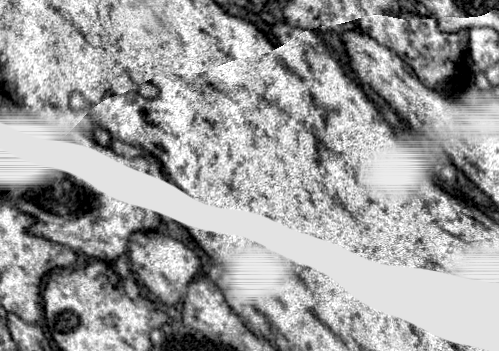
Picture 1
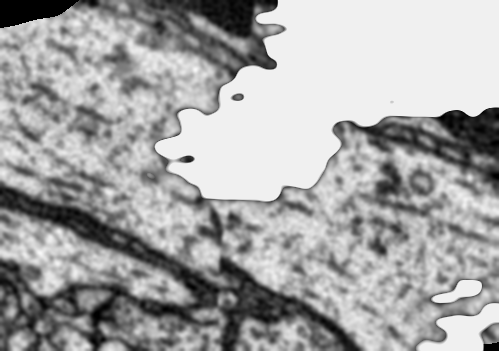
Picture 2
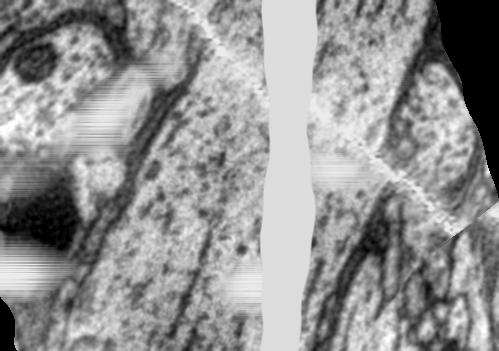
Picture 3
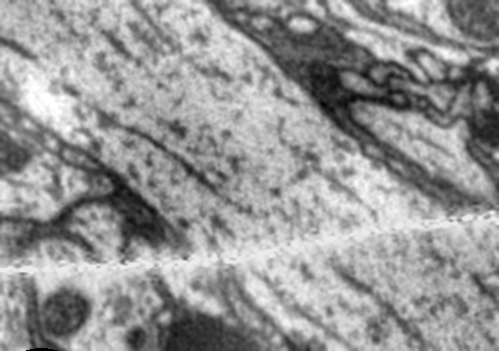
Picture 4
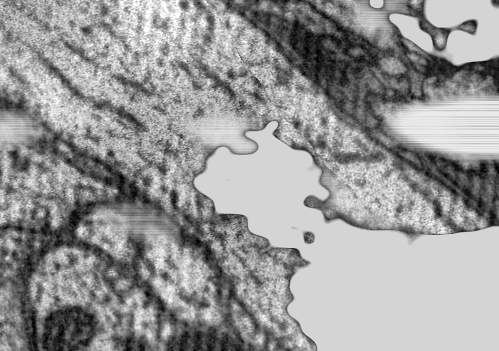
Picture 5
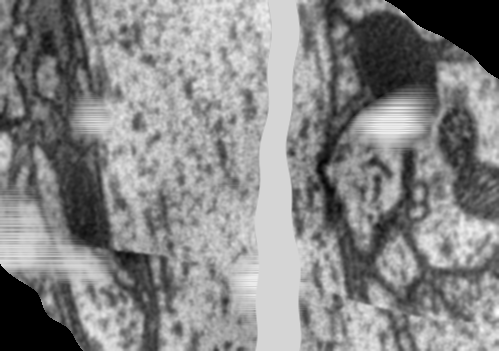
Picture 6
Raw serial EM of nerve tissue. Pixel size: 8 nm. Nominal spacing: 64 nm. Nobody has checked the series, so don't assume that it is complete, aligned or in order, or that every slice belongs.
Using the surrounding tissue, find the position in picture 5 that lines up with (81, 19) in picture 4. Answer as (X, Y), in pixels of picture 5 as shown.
(101, 31)

